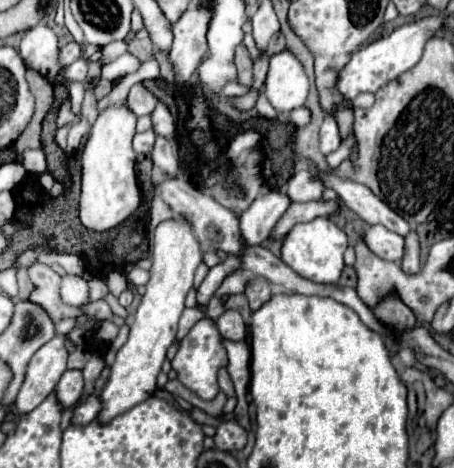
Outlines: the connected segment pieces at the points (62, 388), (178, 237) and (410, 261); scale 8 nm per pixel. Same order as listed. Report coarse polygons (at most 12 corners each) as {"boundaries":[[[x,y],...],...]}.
{"boundaries":[[[66,371],[56,385],[56,399],[68,409],[84,391],[82,371]],[[184,219],[156,229],[150,281],[98,423],[146,401],[202,263]],[[406,235],[406,255],[402,271],[414,275],[420,271],[418,237]]]}

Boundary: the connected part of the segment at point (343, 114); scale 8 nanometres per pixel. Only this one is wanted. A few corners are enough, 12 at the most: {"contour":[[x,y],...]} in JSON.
{"contour":[[352,111],[336,113],[340,135],[346,137],[352,131]]}

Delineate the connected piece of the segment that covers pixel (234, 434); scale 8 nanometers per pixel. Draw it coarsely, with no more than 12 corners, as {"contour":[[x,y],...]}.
{"contour":[[234,419],[216,427],[214,443],[222,451],[242,451],[246,429]]}

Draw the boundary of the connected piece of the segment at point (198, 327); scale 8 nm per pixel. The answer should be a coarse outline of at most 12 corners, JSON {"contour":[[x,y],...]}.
{"contour":[[210,319],[182,339],[172,367],[204,401],[218,395],[226,349]]}

